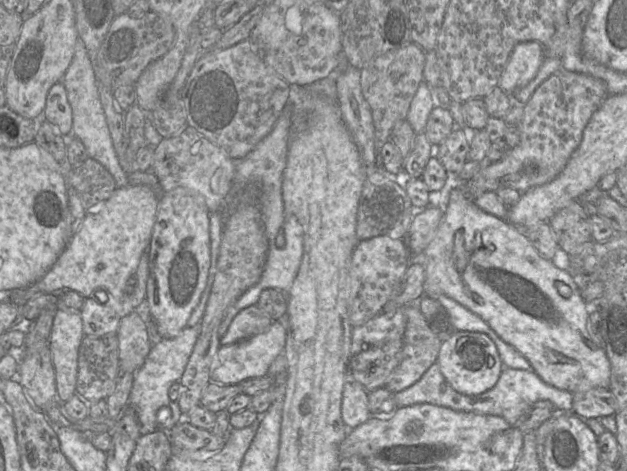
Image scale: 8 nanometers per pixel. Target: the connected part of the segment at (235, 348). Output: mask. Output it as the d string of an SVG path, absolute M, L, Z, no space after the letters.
M284 319L272 321L269 328L249 339L221 345L215 355L211 369L211 381L219 384L240 384L242 381L268 374L273 360L284 352L286 329Z

